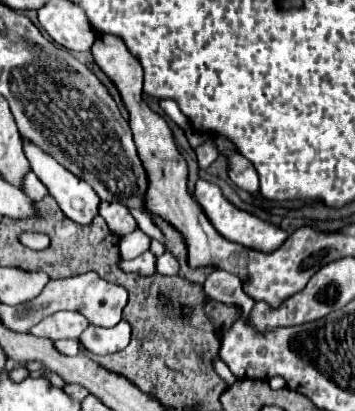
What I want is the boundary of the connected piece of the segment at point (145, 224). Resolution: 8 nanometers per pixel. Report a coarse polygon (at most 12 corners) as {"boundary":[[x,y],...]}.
{"boundary":[[131,209],[141,231],[151,239],[165,243],[163,231],[151,221],[149,215]]}

